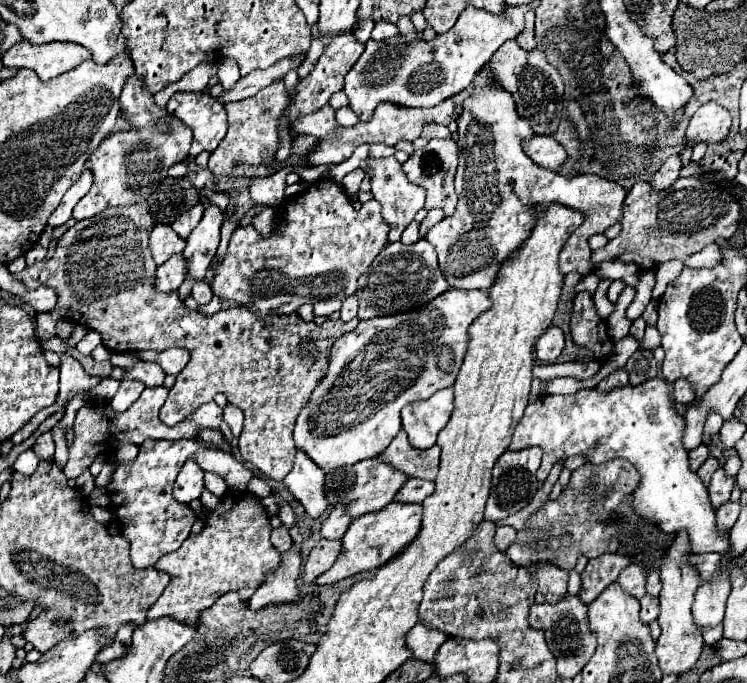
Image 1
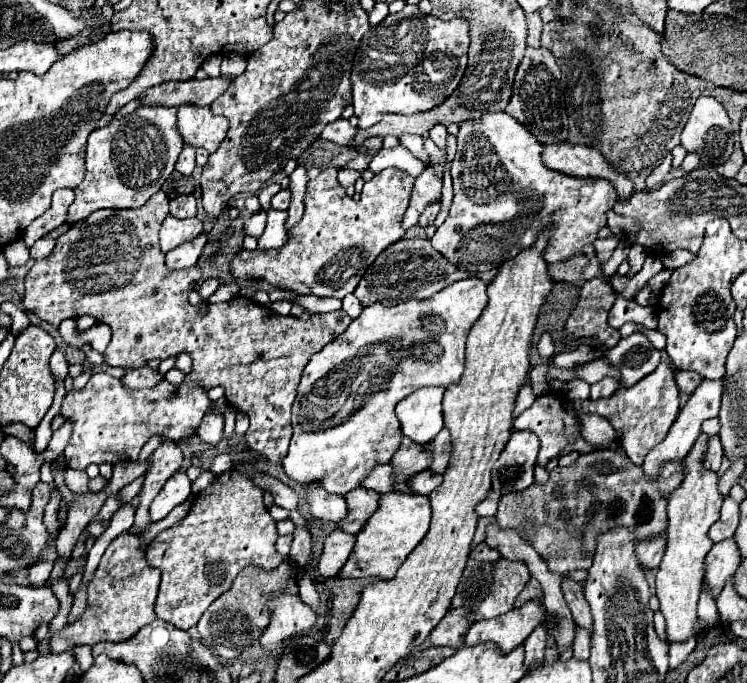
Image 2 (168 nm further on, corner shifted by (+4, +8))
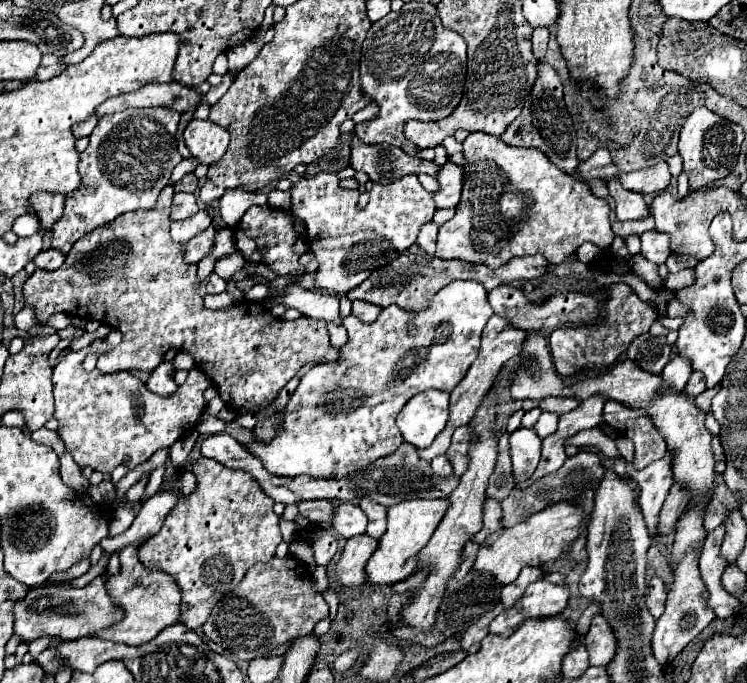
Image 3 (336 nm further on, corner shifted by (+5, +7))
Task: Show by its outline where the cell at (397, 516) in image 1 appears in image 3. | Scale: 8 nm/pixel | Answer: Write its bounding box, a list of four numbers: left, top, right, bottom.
[365,499,447,585]

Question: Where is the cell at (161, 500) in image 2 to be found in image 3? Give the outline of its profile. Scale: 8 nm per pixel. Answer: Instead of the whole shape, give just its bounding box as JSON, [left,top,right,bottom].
[101,489,181,553]

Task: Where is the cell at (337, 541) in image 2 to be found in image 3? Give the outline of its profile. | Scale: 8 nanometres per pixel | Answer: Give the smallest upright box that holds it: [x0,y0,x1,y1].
[335,535,377,587]

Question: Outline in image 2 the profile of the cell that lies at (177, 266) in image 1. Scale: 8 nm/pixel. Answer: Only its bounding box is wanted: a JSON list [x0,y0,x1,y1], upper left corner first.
[166,232,208,270]

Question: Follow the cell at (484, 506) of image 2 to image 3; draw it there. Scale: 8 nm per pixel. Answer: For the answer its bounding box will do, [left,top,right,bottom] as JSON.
[487,437,515,501]

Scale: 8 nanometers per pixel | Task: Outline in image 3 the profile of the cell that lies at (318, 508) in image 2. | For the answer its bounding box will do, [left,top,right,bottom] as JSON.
[331,503,367,539]

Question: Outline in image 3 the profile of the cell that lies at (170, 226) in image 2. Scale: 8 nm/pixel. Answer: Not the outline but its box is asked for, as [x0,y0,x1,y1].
[171,211,211,243]

